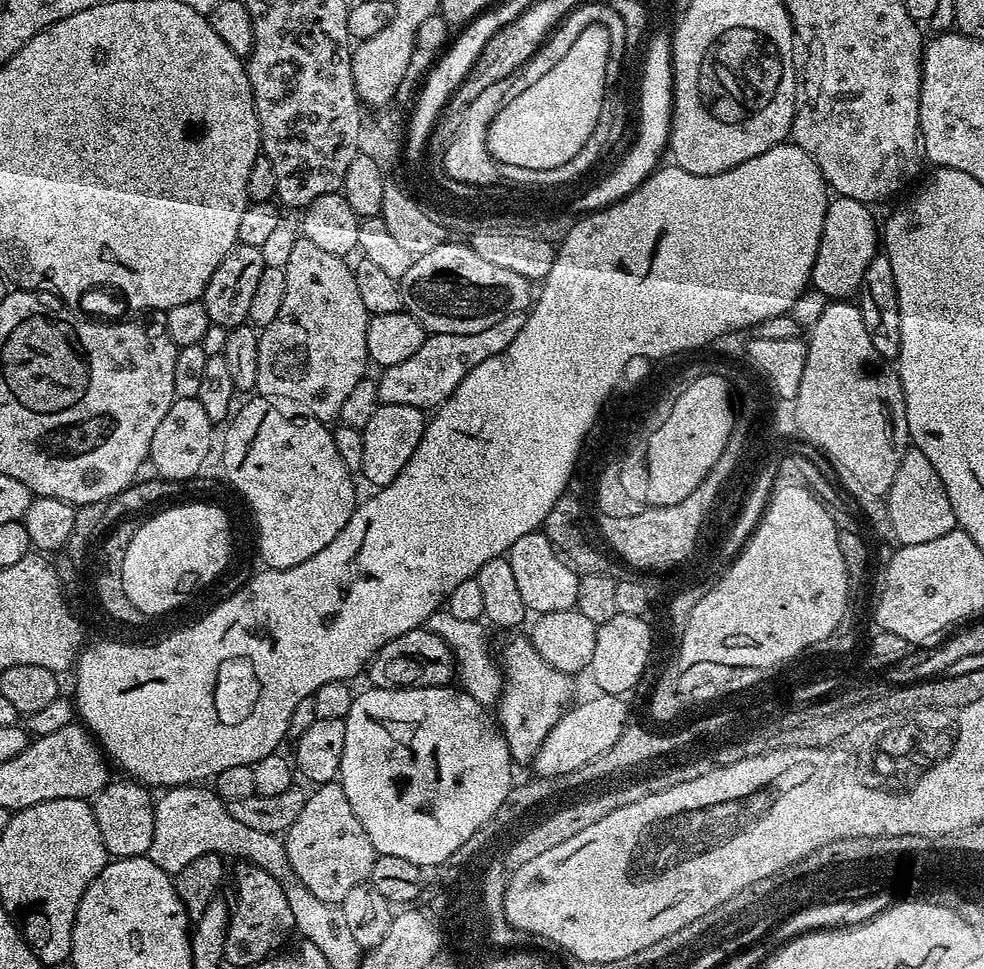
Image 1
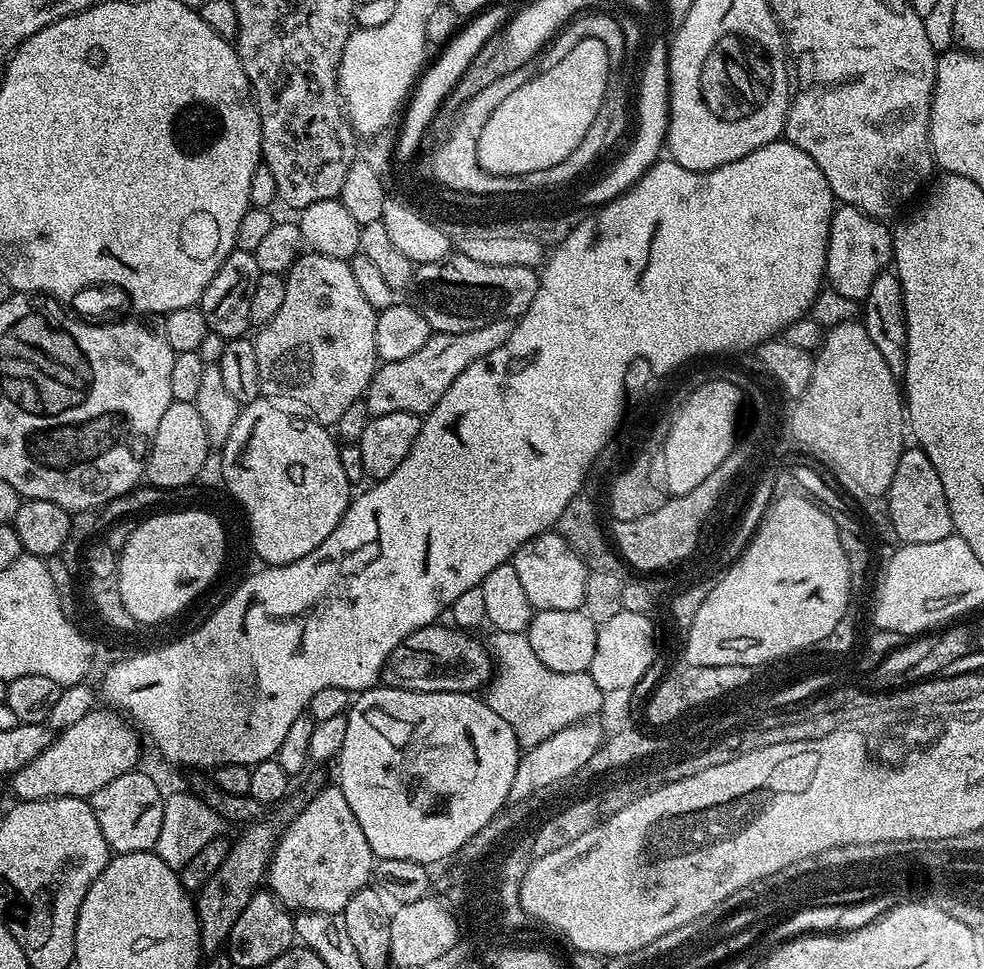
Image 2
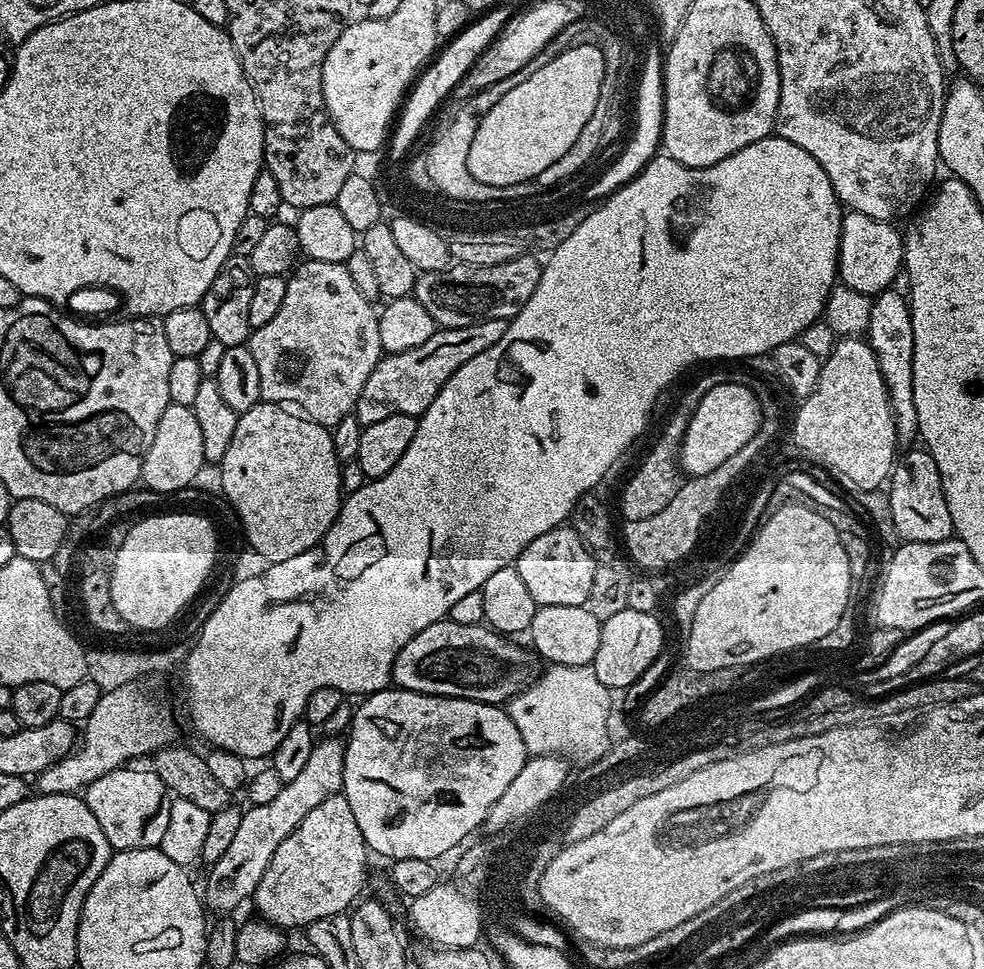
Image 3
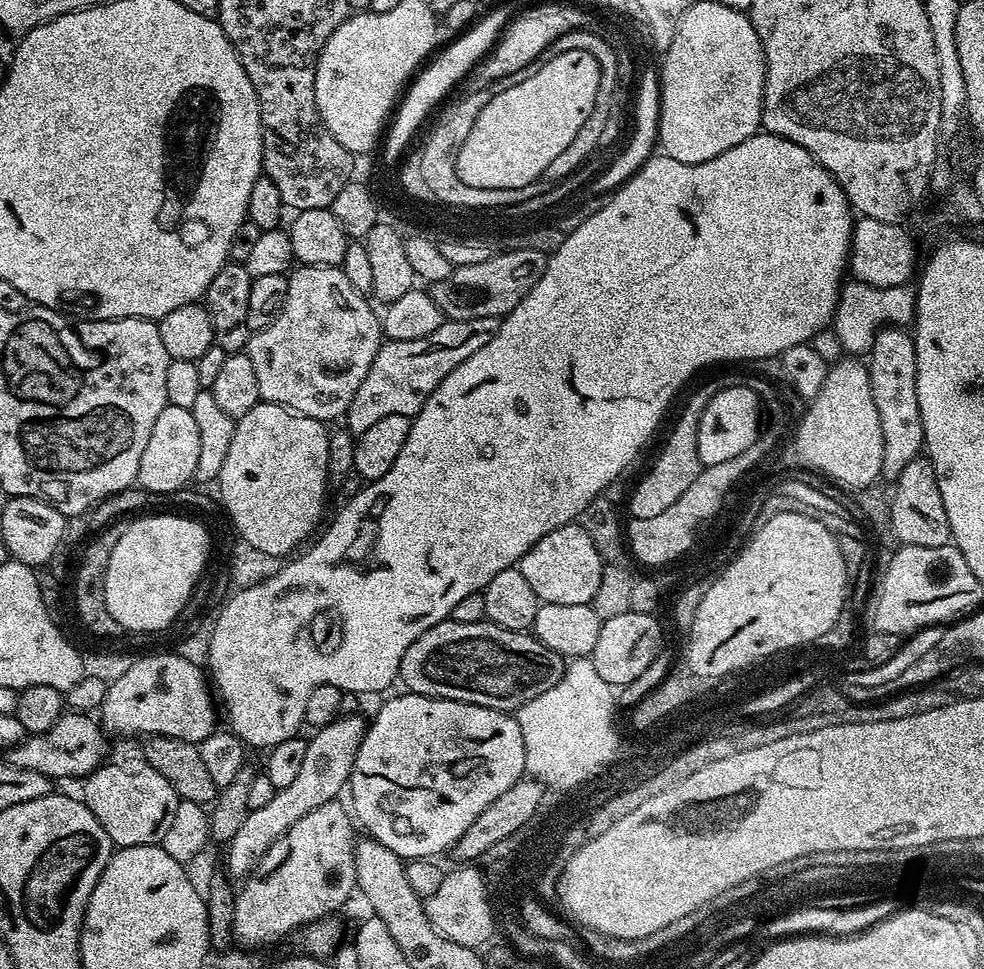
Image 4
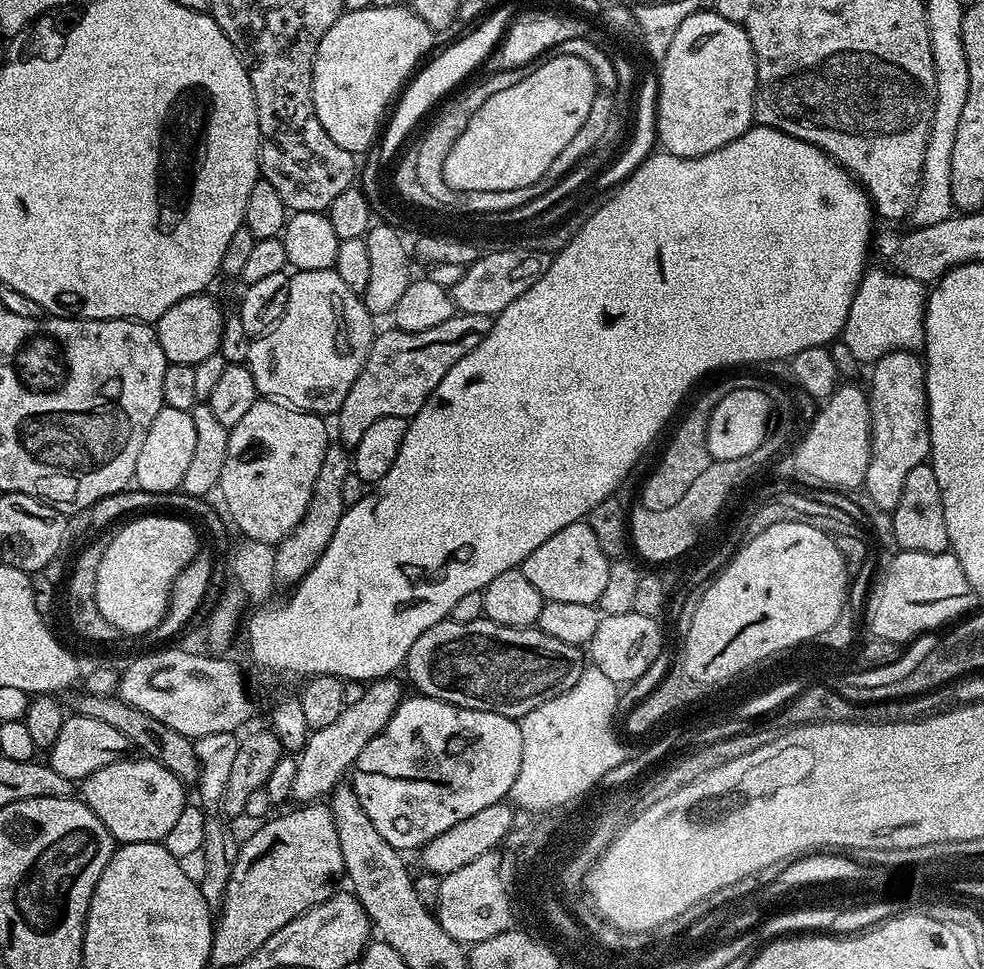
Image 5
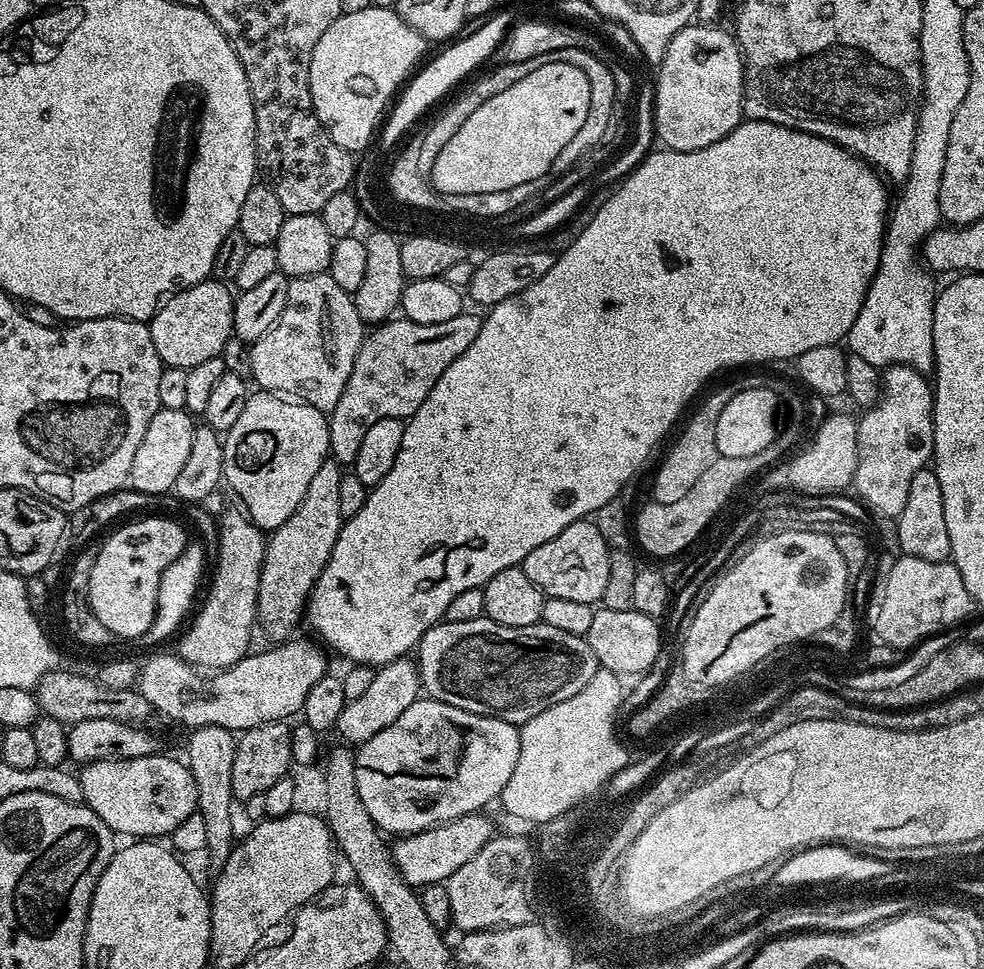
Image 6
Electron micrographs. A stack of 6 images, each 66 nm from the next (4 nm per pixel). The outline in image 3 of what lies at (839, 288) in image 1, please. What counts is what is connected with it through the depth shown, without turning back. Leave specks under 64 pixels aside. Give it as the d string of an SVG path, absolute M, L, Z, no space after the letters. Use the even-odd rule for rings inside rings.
M851 210L843 213L844 221L840 227L840 253L836 259L836 271L839 283L845 284L850 290L858 290L858 294L869 298L879 292L893 287L897 282L896 275L901 275L904 267L904 237L895 223L887 220L875 220L870 214L858 214Z

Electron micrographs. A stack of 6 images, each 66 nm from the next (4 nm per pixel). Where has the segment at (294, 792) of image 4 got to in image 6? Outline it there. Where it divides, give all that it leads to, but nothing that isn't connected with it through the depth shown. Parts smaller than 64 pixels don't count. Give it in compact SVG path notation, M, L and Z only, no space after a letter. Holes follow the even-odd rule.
M401 658L377 667L374 671L374 682L370 682L366 694L349 700L342 710L334 729L335 735L340 735L345 745L361 746L392 722L396 722L398 716L409 709L415 700L421 699L421 696L420 669L415 659Z

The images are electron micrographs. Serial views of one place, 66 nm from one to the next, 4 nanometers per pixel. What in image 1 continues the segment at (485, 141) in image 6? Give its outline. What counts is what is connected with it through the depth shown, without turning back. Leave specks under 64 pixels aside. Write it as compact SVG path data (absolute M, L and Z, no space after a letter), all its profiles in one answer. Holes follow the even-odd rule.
M588 28L574 46L565 50L559 66L552 68L536 88L526 88L522 94L506 102L494 118L488 130L489 154L501 166L518 166L520 169L560 170L572 160L572 152L584 144L584 136L592 132L592 120L596 120L596 108L600 108L600 84L604 84L604 55L609 53L610 34L600 28Z

